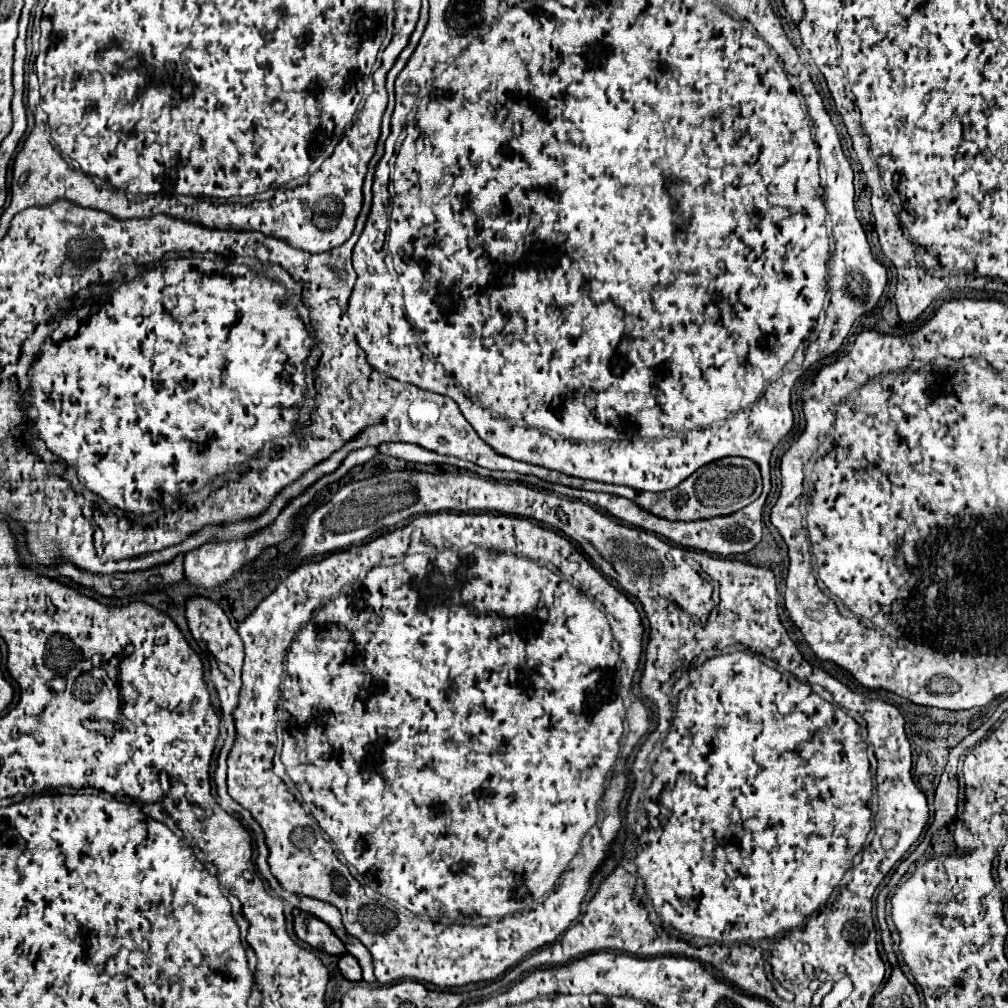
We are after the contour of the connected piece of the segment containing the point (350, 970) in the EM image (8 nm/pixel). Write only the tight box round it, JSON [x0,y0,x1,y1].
[338,952,362,982]

